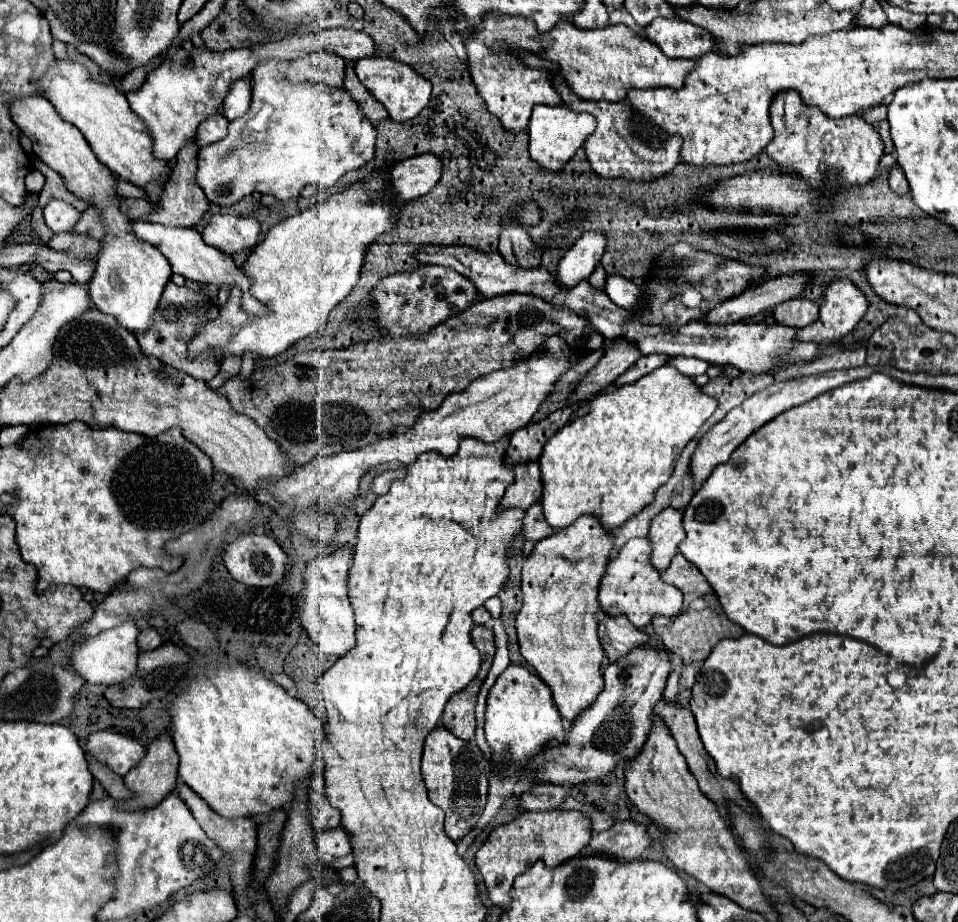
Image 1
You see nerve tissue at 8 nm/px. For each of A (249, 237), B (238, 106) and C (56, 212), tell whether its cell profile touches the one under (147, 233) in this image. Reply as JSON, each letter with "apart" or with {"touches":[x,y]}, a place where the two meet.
{"A":{"touches":[214,246]},"B":"apart","C":"apart"}

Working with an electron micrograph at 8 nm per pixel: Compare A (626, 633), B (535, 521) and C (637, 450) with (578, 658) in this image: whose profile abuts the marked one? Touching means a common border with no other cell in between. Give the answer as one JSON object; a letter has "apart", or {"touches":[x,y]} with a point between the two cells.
{"A":{"touches":[600,641]},"B":{"touches":[545,537]},"C":{"touches":[579,517]}}

